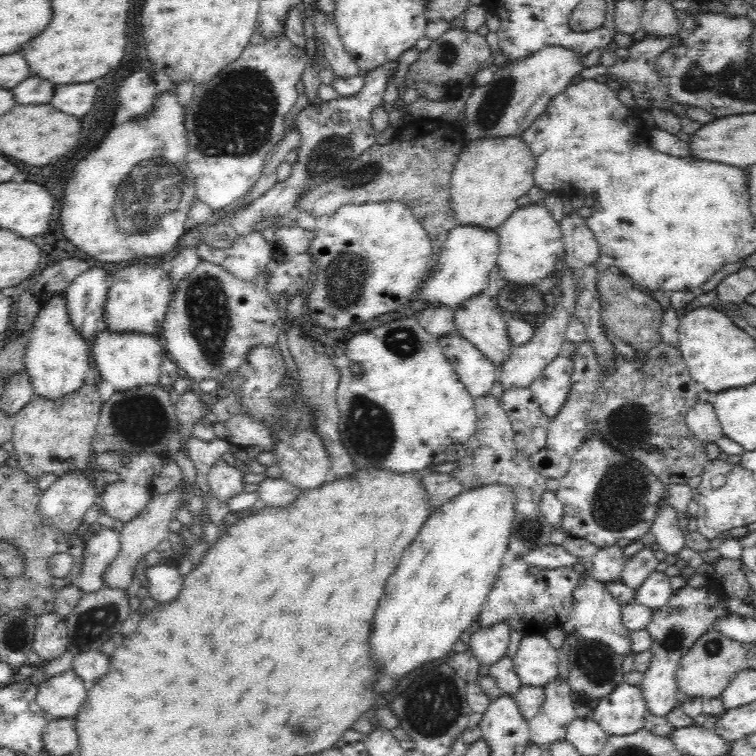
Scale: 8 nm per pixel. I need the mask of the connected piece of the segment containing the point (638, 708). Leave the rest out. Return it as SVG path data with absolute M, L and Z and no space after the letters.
M622 681L617 687L614 687L614 690L608 696L602 698L590 718L594 719L608 733L608 736L627 735L643 727L646 710L647 706L642 689L638 685Z

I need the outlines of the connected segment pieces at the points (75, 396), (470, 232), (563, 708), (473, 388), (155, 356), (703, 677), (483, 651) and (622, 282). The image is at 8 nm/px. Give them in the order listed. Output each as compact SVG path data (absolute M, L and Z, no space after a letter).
M91 376L76 391L57 399L46 399L34 395L15 415L13 424L14 453L18 454L19 466L30 476L39 478L48 473L61 474L68 471L82 471L88 469L88 457L92 450L91 443L96 439L96 427L99 421L99 412L103 404L98 391L98 383L94 383Z
M458 224L447 232L439 252L439 261L424 280L422 300L457 309L472 296L478 296L488 285L490 270L497 264L500 241L493 228Z
M558 675L543 686L543 691L544 698L540 710L527 721L527 725L529 739L542 748L547 748L565 738L568 725L576 716L567 679Z
M457 332L446 334L437 340L470 395L476 398L490 393L490 387L496 378L496 367L483 352Z
M108 327L95 335L92 354L98 364L101 381L110 381L114 390L132 388L137 384L157 383L162 360L167 356L158 335L142 332L113 332Z
M710 629L701 636L694 646L680 660L676 672L677 690L686 692L690 697L700 697L705 700L721 696L731 678L747 668L747 650L750 643L741 643L724 636L718 629Z
M508 621L497 622L488 628L480 627L471 634L468 646L480 663L491 665L508 652L511 632Z
M618 266L607 267L603 272L598 273L595 279L602 323L614 335L630 344L635 351L641 350L645 353L649 348L662 342L659 329L663 320L663 308L652 296L650 289L637 285Z

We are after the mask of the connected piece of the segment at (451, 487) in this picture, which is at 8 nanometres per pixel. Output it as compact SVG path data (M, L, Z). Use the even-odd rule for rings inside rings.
M428 471L422 478L422 485L430 495L432 510L464 491L464 486L454 475L440 471Z

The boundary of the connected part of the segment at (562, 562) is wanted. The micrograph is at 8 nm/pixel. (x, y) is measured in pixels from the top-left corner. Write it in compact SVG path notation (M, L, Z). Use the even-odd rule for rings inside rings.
M549 543L518 556L529 567L536 566L540 570L554 570L555 568L568 568L577 561L562 545Z

